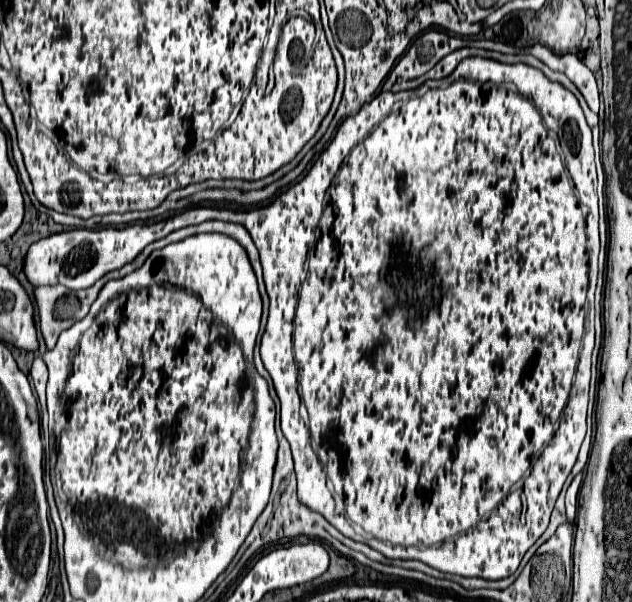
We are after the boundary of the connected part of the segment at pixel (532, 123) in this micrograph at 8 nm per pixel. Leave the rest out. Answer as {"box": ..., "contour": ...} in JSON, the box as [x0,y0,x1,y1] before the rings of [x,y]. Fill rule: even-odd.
{"box":[23,57,600,581],"contour":[[[469,57],[457,65],[451,77],[445,77],[439,81],[427,81],[423,85],[429,89],[423,95],[417,93],[417,89],[399,91],[399,93],[383,91],[373,101],[363,105],[357,115],[347,117],[339,125],[329,147],[313,163],[309,173],[265,207],[257,207],[249,211],[231,211],[231,209],[219,209],[219,207],[191,207],[175,215],[173,225],[169,217],[165,221],[157,221],[151,225],[127,225],[121,229],[115,229],[115,227],[71,229],[71,231],[55,233],[29,247],[23,259],[23,273],[33,287],[61,283],[67,289],[87,289],[105,273],[133,261],[143,251],[143,247],[169,235],[171,231],[179,227],[197,225],[209,219],[241,223],[251,233],[259,249],[263,279],[265,279],[267,293],[271,299],[269,321],[261,337],[261,359],[273,379],[275,391],[281,401],[281,431],[293,451],[299,501],[307,505],[311,511],[321,513],[345,537],[363,541],[389,559],[417,559],[443,573],[497,581],[517,571],[527,549],[547,529],[553,505],[561,493],[561,487],[567,475],[571,473],[571,467],[577,459],[579,447],[587,431],[591,354],[595,345],[594,293],[600,251],[599,208],[596,194],[599,187],[599,175],[597,175],[594,162],[592,131],[585,121],[581,105],[577,103],[577,97],[569,89],[563,89],[559,83],[549,81],[537,69],[531,69],[529,65],[523,65],[523,63],[507,65],[493,59]],[[507,83],[513,83],[517,91],[507,89]],[[395,311],[401,317],[405,317],[401,323],[401,333],[397,331],[397,335],[389,327],[391,313]],[[519,479],[523,479],[523,487],[515,489],[513,485]]]}

